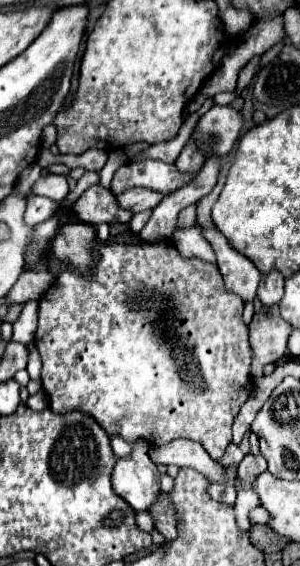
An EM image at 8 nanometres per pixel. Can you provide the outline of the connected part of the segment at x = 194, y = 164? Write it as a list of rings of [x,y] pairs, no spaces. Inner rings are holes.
[[[188,140],[186,146],[182,148],[178,160],[176,160],[176,166],[178,170],[182,172],[192,172],[196,174],[204,164],[204,158],[202,158],[202,152],[198,150],[198,146],[194,146],[194,140]]]

